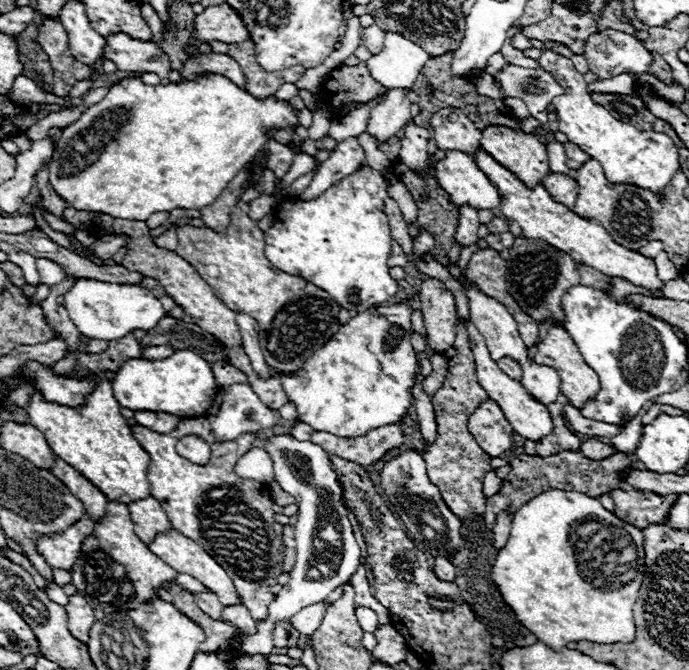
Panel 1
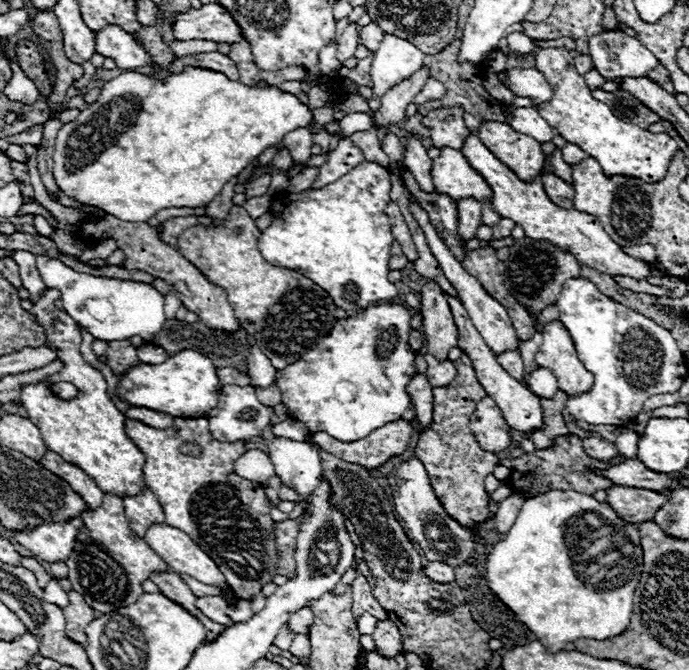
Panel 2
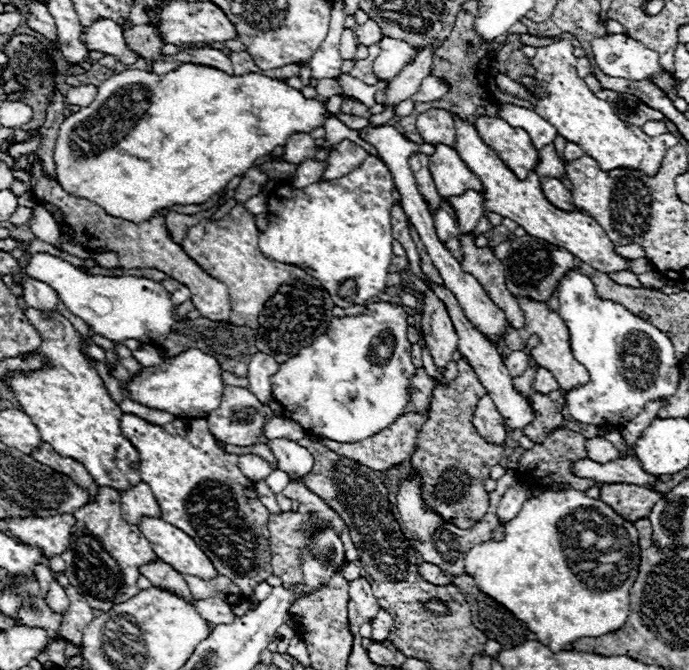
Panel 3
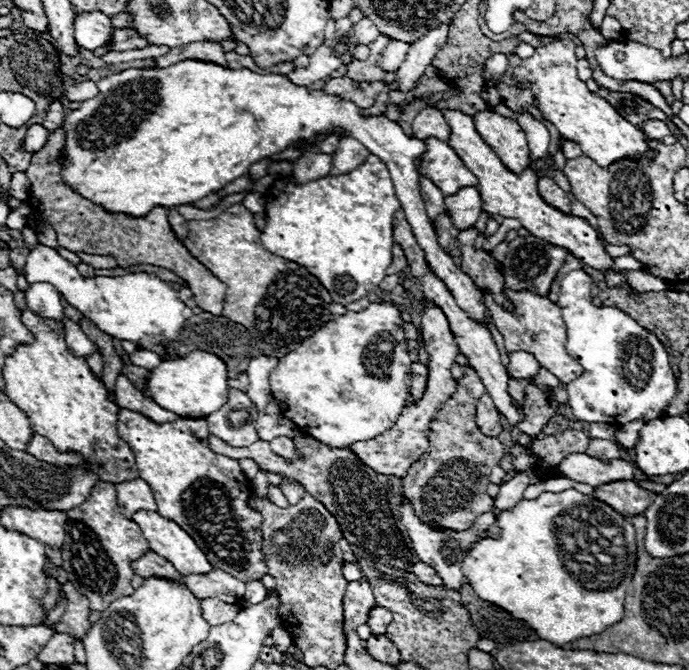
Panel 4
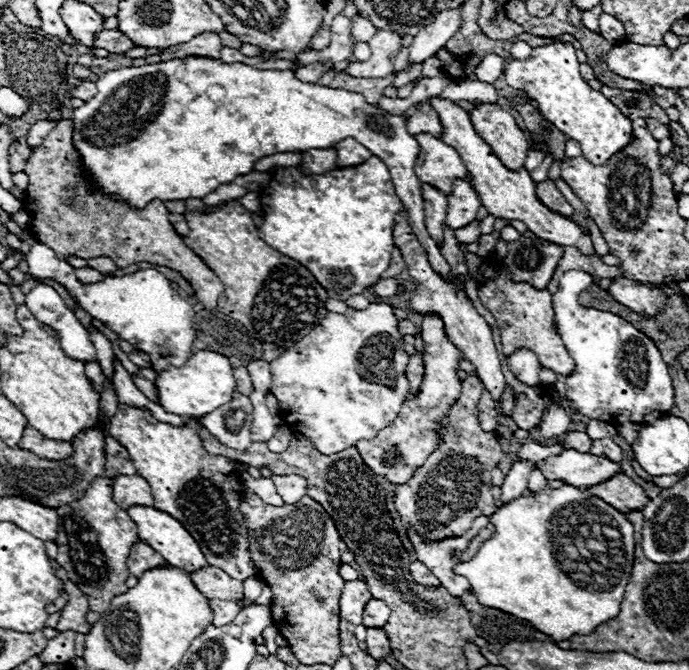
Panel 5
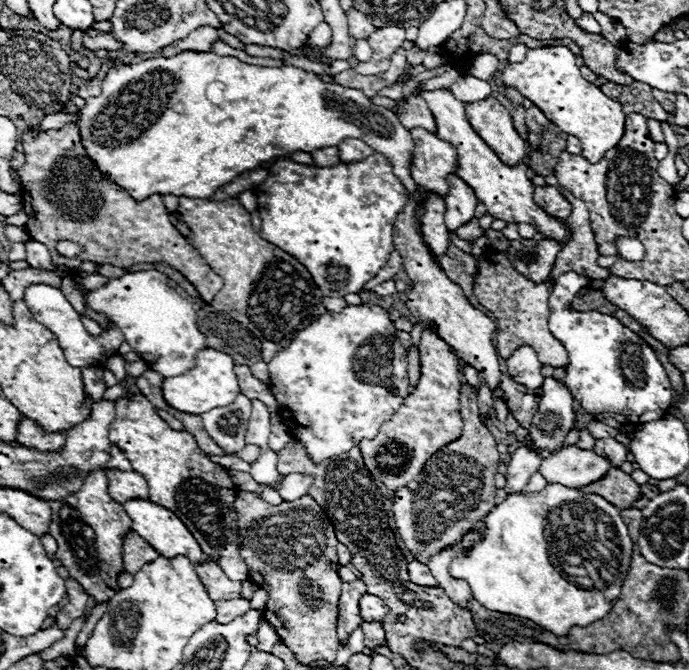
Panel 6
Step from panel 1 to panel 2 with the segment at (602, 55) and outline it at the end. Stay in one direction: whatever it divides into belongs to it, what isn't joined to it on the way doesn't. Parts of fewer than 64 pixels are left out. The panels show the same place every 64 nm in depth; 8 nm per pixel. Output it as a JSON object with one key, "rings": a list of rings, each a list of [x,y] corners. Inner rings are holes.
{"rings":[[[606,30],[590,38],[590,58],[604,78],[646,78],[658,66],[656,56],[636,38]]]}

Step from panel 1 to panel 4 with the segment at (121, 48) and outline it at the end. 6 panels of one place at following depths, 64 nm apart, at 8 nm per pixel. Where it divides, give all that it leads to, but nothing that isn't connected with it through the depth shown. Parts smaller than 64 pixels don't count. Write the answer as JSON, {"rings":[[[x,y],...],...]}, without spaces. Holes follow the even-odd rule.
{"rings":[[[76,12],[74,14],[74,40],[84,50],[96,50],[104,46],[114,30],[110,18],[102,12]]]}

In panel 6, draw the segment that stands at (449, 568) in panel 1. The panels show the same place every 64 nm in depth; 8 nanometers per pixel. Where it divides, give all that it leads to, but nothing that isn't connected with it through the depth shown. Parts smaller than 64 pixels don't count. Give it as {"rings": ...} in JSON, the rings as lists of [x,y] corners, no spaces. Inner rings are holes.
{"rings":[[[416,560],[408,562],[408,574],[410,574],[410,580],[414,584],[418,584],[418,586],[436,586],[436,580],[430,574],[428,566],[424,566],[424,564],[416,562]]]}

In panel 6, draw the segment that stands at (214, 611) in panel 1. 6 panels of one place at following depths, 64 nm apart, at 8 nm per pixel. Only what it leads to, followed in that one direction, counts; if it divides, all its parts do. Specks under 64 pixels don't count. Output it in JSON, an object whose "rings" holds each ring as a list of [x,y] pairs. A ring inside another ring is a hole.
{"rings":[[[218,600],[216,602],[216,622],[232,622],[240,614],[246,614],[250,608],[248,600]]]}

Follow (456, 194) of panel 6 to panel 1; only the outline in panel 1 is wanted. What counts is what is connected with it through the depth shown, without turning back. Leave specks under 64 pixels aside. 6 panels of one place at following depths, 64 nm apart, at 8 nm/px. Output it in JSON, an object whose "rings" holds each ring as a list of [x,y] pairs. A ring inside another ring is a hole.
{"rings":[[[468,204],[460,206],[460,222],[456,228],[456,242],[462,246],[470,246],[472,242],[478,242],[478,208],[472,208]]]}

